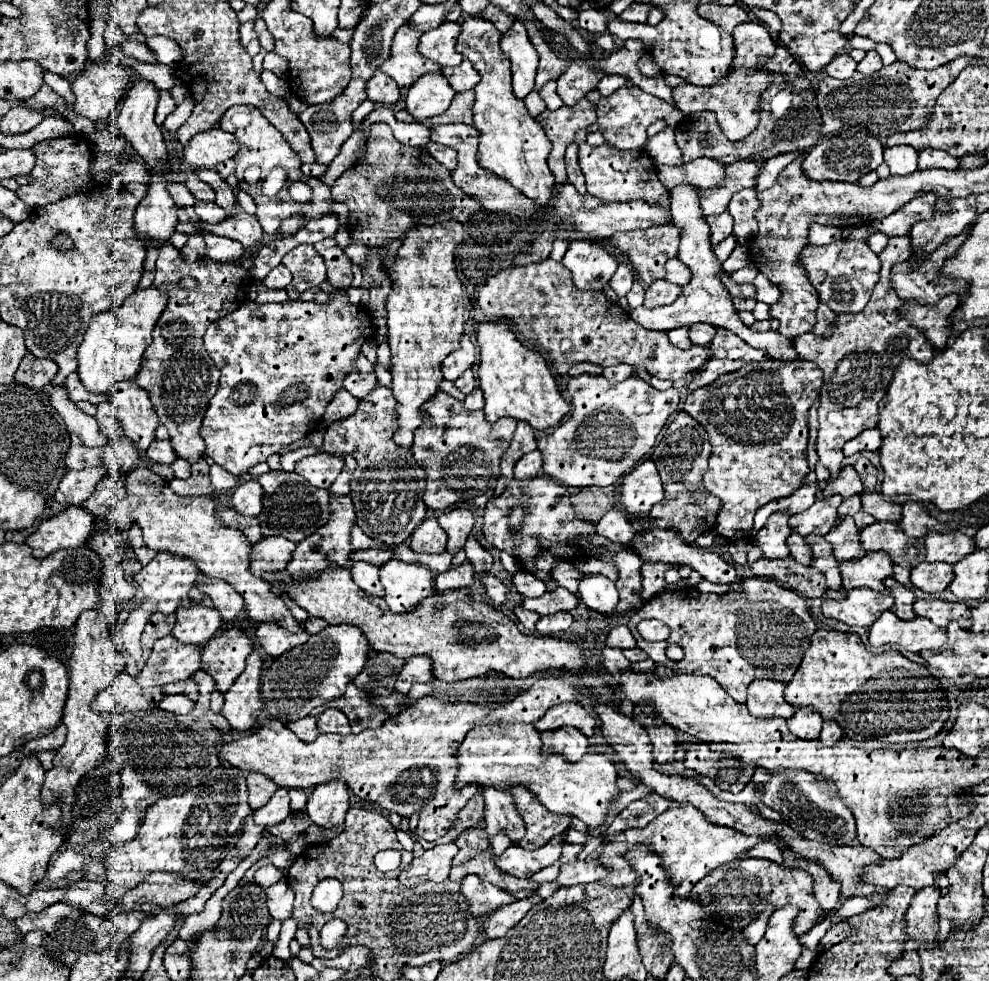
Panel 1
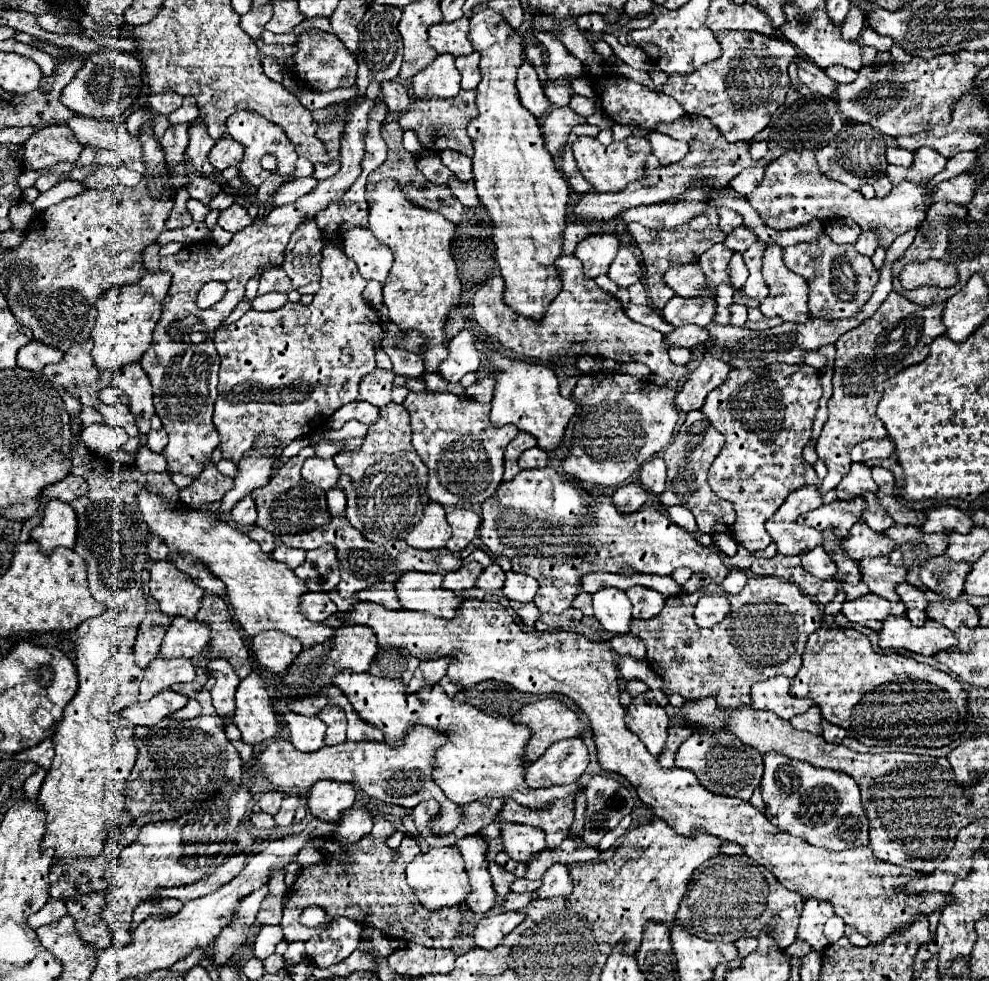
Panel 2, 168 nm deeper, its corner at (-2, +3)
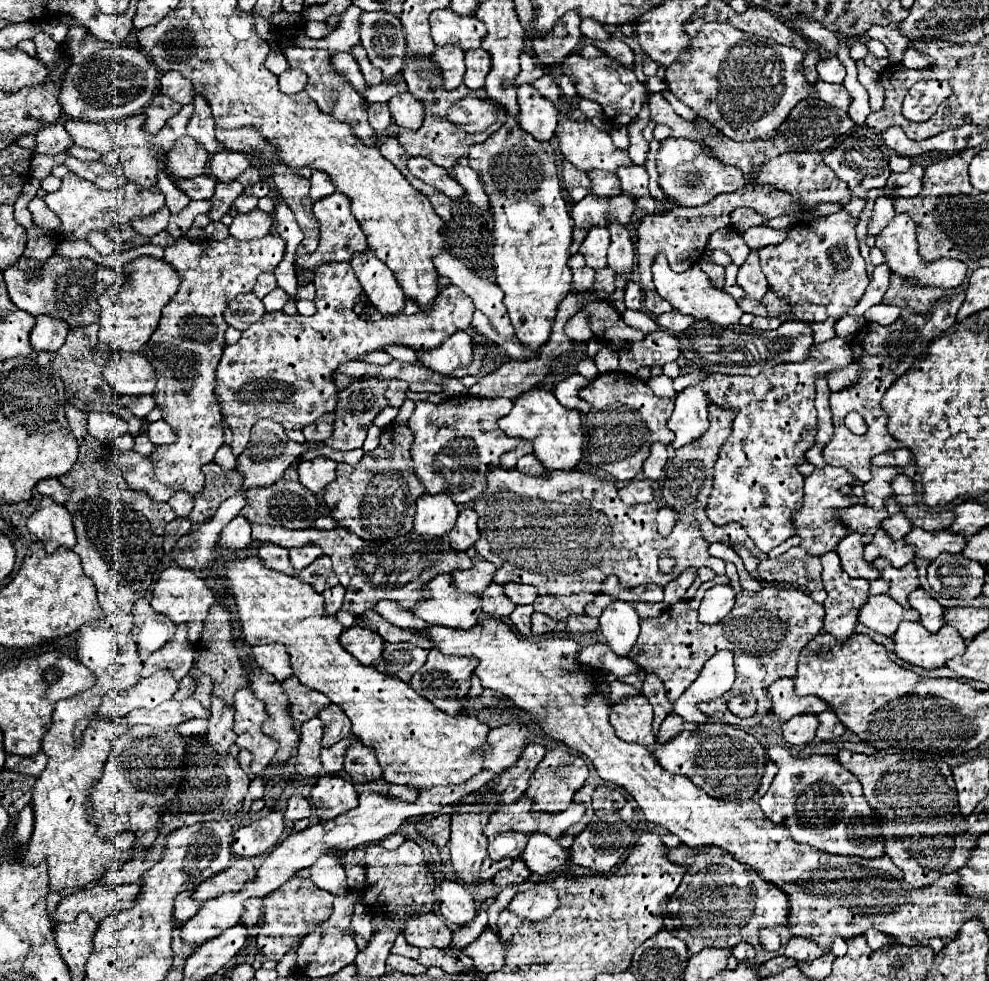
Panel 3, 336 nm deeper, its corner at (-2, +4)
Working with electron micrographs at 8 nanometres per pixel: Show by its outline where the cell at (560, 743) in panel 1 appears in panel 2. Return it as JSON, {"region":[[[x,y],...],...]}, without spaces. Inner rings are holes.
{"region":[[[578,737],[558,741],[550,745],[538,761],[528,765],[526,785],[530,789],[540,789],[576,783],[584,775],[588,761],[588,749]]]}

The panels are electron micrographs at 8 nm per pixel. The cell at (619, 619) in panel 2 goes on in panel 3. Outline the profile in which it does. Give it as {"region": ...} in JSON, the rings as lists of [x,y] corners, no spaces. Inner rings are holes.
{"region":[[[614,600],[604,608],[600,616],[600,630],[604,634],[604,640],[610,644],[610,648],[618,656],[628,656],[632,650],[632,644],[638,638],[640,632],[640,618],[634,612],[634,606],[624,600]]]}

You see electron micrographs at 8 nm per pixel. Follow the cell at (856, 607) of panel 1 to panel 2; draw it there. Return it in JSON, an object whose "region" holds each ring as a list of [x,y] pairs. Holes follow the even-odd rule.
{"region":[[[868,593],[864,597],[858,597],[854,601],[846,601],[842,605],[842,613],[852,621],[852,623],[860,623],[864,627],[870,627],[874,631],[882,629],[882,623],[888,615],[904,615],[906,607],[902,605],[902,601],[898,603],[890,603],[874,593]]]}

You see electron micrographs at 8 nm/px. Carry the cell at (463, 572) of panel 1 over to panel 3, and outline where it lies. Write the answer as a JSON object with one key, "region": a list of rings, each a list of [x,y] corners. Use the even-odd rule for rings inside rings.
{"region":[[[476,560],[470,570],[452,572],[452,578],[454,578],[456,588],[460,588],[460,592],[480,594],[492,582],[494,570],[496,570],[494,564],[490,564],[486,560]]]}

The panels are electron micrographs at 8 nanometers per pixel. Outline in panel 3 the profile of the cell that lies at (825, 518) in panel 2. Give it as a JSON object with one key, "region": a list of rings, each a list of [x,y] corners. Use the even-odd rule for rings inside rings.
{"region":[[[856,504],[856,506],[848,506],[848,508],[838,510],[838,516],[840,516],[840,520],[844,520],[844,526],[848,530],[852,530],[852,532],[858,530],[862,534],[864,544],[866,544],[872,538],[872,534],[880,528],[880,522],[888,516],[888,512],[874,510],[864,504]]]}

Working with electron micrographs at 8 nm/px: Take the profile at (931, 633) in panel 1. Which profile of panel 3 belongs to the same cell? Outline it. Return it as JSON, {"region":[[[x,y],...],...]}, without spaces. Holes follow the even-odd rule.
{"region":[[[902,622],[892,640],[898,658],[922,668],[944,666],[946,660],[962,654],[966,648],[958,630],[948,624],[932,634],[920,622]]]}

